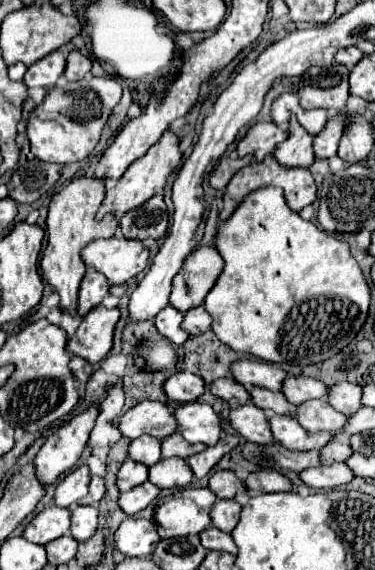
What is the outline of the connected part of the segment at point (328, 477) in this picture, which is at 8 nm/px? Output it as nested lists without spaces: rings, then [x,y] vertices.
[[[334,462],[330,466],[318,466],[318,468],[306,468],[300,472],[300,478],[316,490],[334,490],[338,486],[348,484],[354,474],[352,470],[348,470],[346,464]]]

